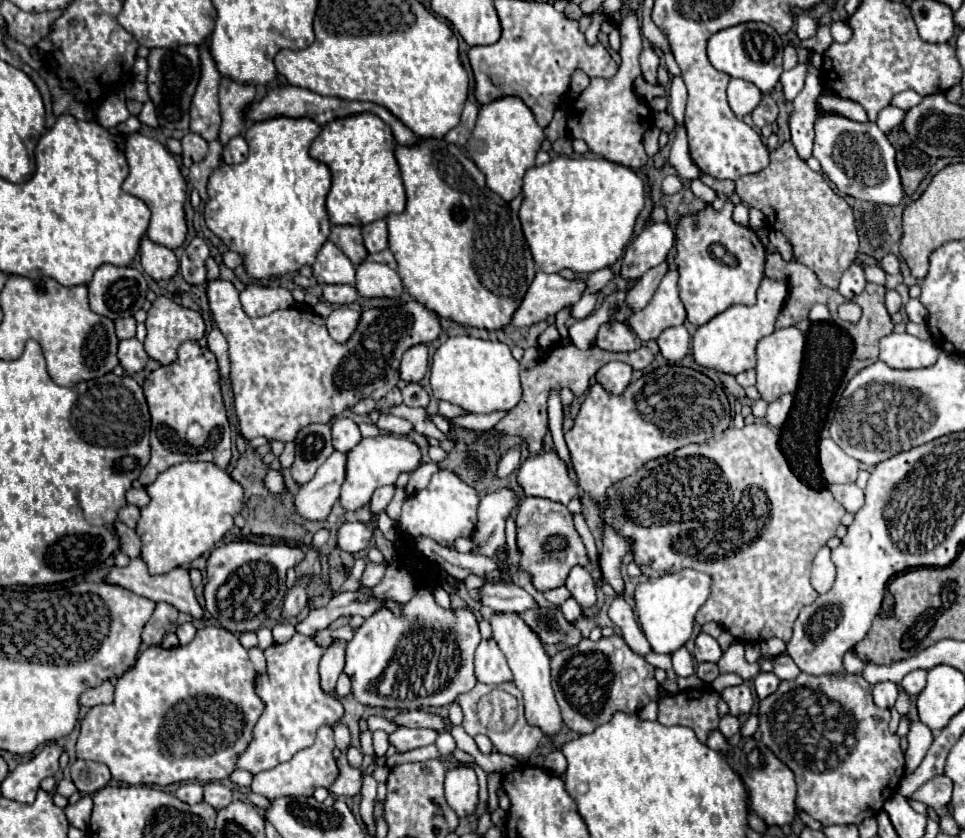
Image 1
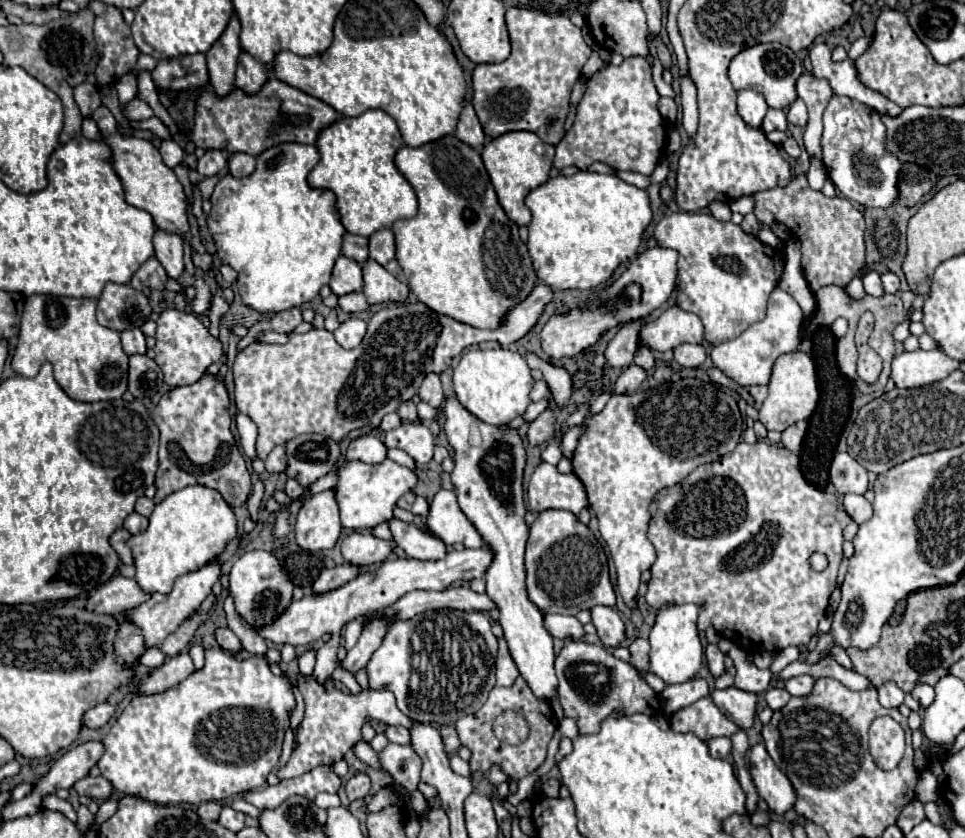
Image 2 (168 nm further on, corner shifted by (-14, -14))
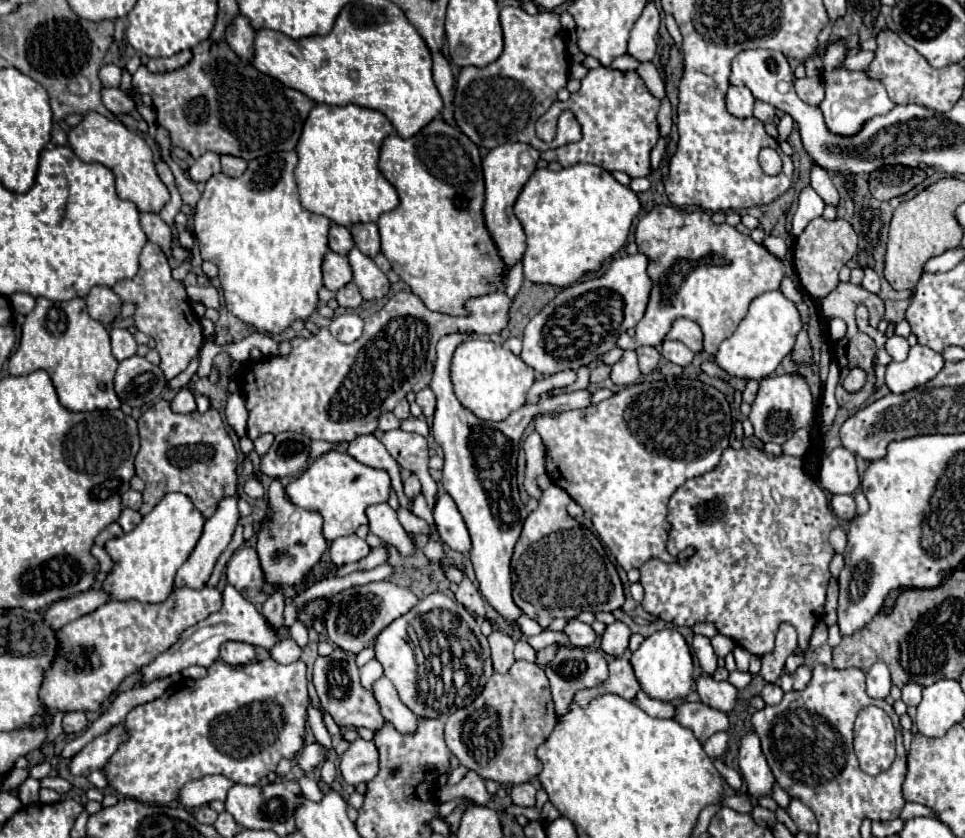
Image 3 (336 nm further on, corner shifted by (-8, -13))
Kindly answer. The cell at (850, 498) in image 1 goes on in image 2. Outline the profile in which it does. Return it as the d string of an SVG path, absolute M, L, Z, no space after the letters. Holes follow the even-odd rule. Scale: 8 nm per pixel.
M846 494L842 504L844 504L844 510L850 514L850 518L852 518L856 524L862 524L862 522L866 522L866 520L872 518L872 504L870 504L864 496Z

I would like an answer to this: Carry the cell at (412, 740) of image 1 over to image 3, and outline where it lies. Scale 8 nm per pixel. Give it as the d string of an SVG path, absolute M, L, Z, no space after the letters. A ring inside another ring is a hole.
M356 739L342 755L340 773L348 785L368 783L380 771L380 753L372 741Z

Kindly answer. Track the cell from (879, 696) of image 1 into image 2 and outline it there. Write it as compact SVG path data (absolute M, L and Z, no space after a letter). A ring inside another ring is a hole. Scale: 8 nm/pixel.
M884 682L878 688L878 700L884 708L898 708L904 700L904 692L896 686L896 682Z

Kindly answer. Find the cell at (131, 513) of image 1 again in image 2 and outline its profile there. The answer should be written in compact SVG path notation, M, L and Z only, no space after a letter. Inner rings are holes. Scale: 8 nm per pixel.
M132 512L132 514L126 518L126 522L124 522L124 528L126 528L130 534L138 534L138 532L146 530L146 526L148 526L148 518L144 518L144 516L136 514L136 512Z

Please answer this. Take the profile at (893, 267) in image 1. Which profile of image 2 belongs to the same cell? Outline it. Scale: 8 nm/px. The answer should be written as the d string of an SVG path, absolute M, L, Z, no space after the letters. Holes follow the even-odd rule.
M886 272L886 274L882 274L880 278L882 278L884 292L888 292L888 294L896 294L896 292L900 290L900 280L898 280L898 276L896 276L896 274Z

